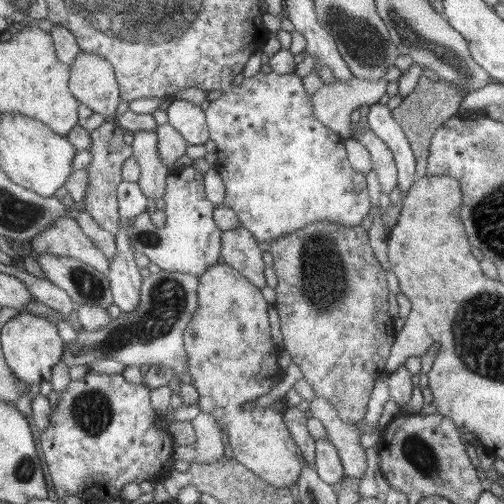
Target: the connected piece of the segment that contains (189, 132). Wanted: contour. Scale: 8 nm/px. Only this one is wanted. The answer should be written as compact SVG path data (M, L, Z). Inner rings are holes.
M172 100L167 109L169 123L189 145L204 144L209 139L209 128L202 108L187 100Z

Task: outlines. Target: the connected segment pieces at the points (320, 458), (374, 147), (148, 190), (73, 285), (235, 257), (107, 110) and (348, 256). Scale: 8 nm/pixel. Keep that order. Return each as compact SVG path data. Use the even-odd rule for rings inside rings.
M327 439L316 441L315 470L320 480L332 486L344 480L344 470L336 448Z
M360 123L351 124L351 135L353 132L357 132L355 139L361 142L370 153L372 171L377 176L381 191L389 195L398 184L397 166L394 162L393 152L371 129L361 129Z
M138 130L134 132L131 144L136 167L140 168L138 184L151 205L163 198L166 179L170 170L163 166L158 154L157 134L154 130Z
M35 253L46 278L65 290L75 304L88 304L107 309L113 304L111 284L107 275L75 258Z
M240 225L232 230L223 230L221 254L226 264L243 274L254 286L262 289L267 285L262 251L247 228Z
M81 50L70 65L68 86L79 103L104 117L115 114L121 102L112 66L100 54Z
M320 220L318 222L311 222L300 230L277 238L271 243L271 249L269 250L274 262L273 269L278 279L278 284L275 288L276 302L274 306L278 312L279 322L281 323L280 330L283 338L282 348L290 355L292 362L300 367L301 372L305 376L305 380L309 381L316 396L323 396L325 400L335 408L338 412L338 417L340 417L344 423L357 424L361 423L365 418L371 392L373 391L376 379L381 373L385 372L386 361L396 335L394 318L388 315L389 290L385 270L382 269L382 265L380 265L368 244L367 230L361 224L358 226L342 226L335 222Z

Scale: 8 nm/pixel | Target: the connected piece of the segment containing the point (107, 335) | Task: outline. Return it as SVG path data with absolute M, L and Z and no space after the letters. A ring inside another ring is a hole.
M162 269L156 273L144 272L137 309L120 313L100 330L81 330L72 344L66 345L63 360L69 368L105 358L114 358L126 366L166 364L180 377L183 372L188 371L183 336L199 305L198 285L198 277L193 274Z

